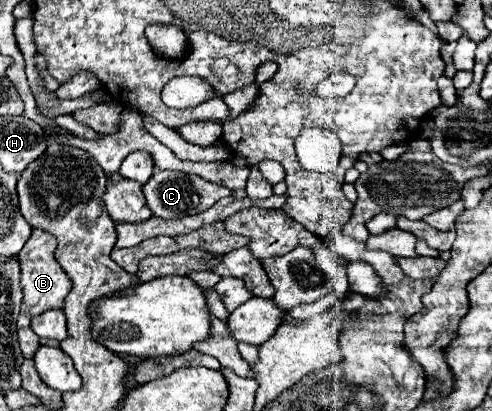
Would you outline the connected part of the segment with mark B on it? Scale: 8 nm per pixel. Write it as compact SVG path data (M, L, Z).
M32 230L30 240L24 244L24 248L18 254L20 268L22 268L22 294L24 294L20 316L18 316L18 328L30 326L30 318L40 312L46 312L50 308L62 308L66 294L72 290L70 278L54 260L54 250L56 250L56 238L48 236L48 232Z

